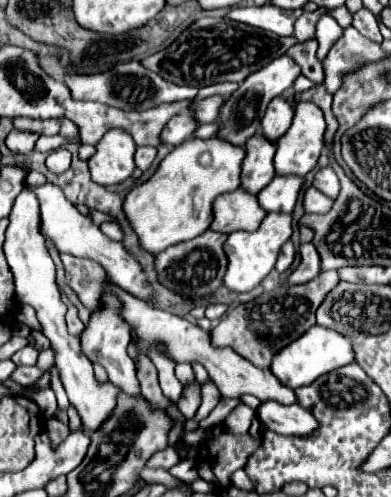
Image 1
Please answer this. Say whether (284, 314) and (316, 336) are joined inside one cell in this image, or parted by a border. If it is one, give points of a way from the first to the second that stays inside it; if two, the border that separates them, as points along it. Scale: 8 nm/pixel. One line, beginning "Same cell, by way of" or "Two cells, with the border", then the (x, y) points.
Two cells, with the border (269, 368), (270, 360), (283, 347), (304, 335), (316, 324)

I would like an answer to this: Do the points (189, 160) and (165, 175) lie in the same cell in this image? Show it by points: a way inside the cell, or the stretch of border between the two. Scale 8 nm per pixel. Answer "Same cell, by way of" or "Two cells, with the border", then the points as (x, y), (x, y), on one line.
Same cell, by way of (175, 164)

